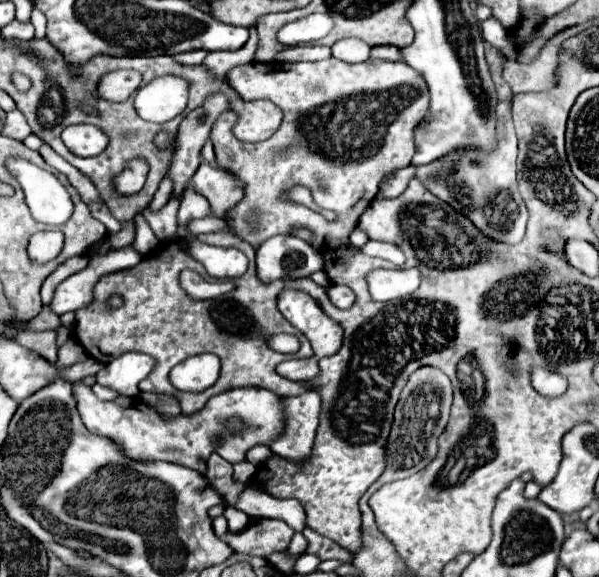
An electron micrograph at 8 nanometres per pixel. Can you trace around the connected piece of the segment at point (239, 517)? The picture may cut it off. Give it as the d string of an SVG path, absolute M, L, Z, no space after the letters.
M230 505L224 509L224 517L228 521L228 533L240 533L250 523L250 517L244 511L240 511L236 507L230 507Z

